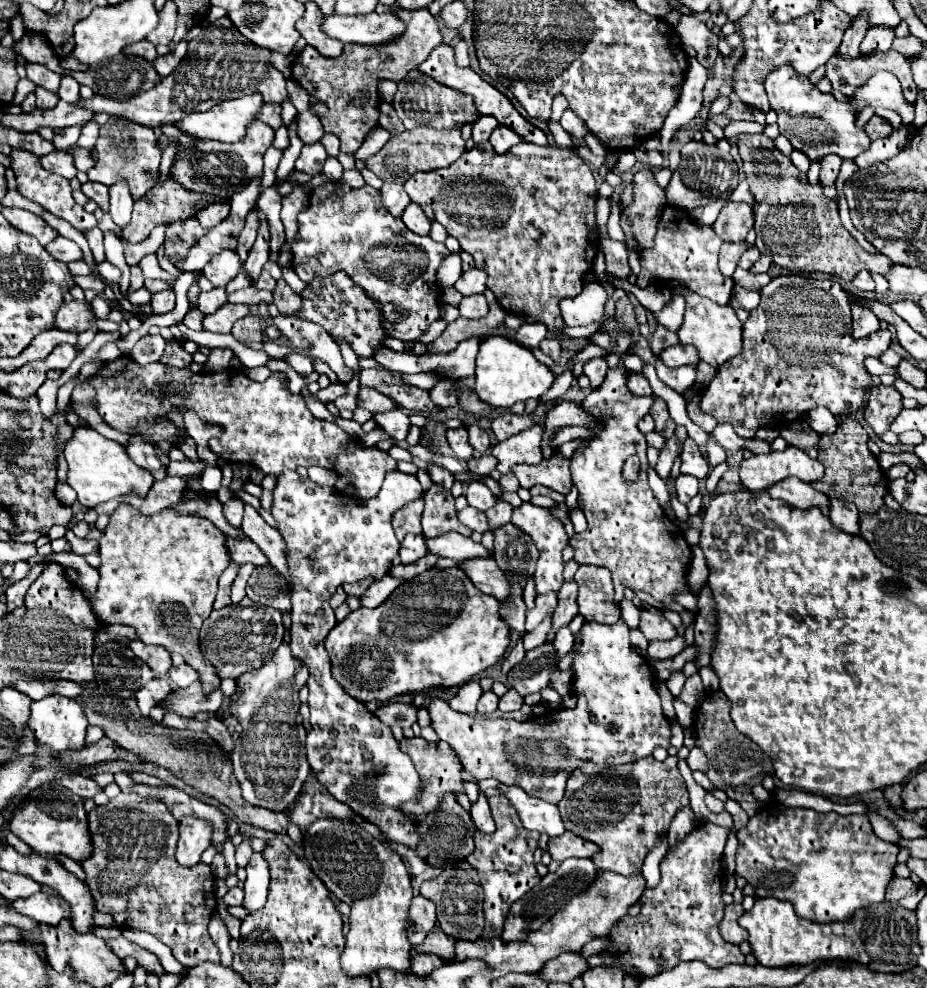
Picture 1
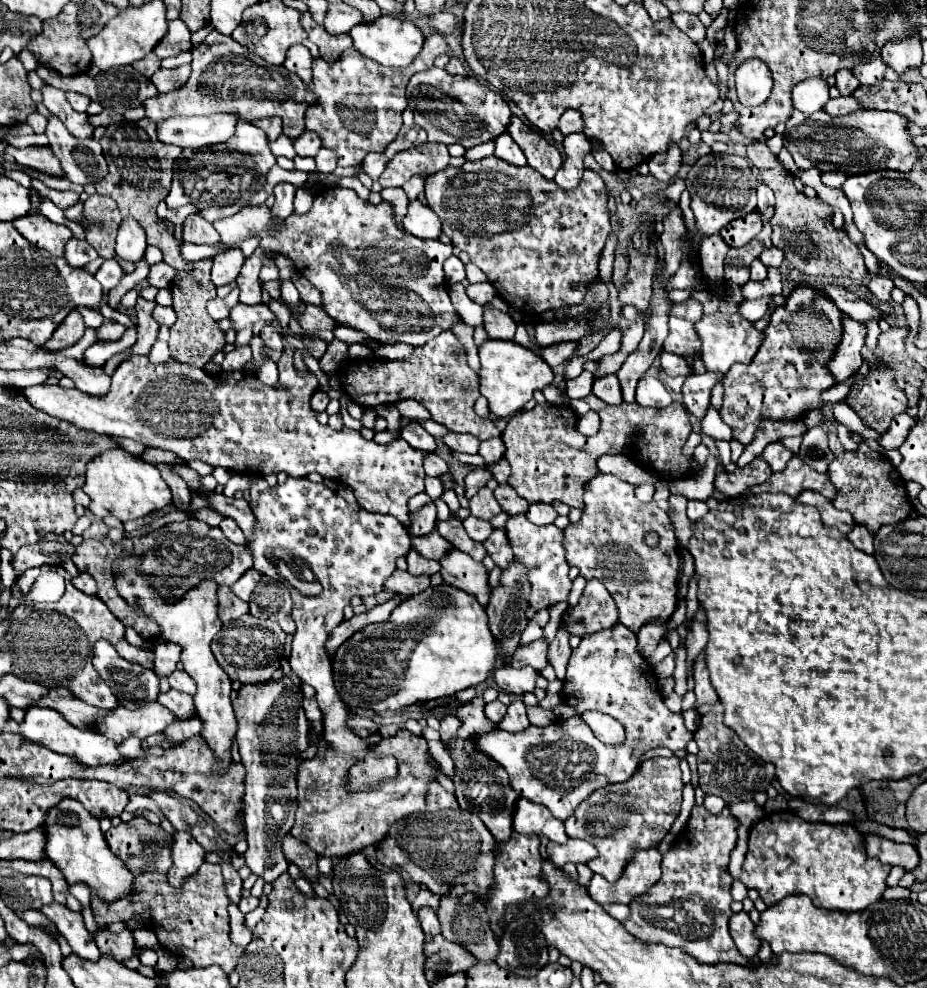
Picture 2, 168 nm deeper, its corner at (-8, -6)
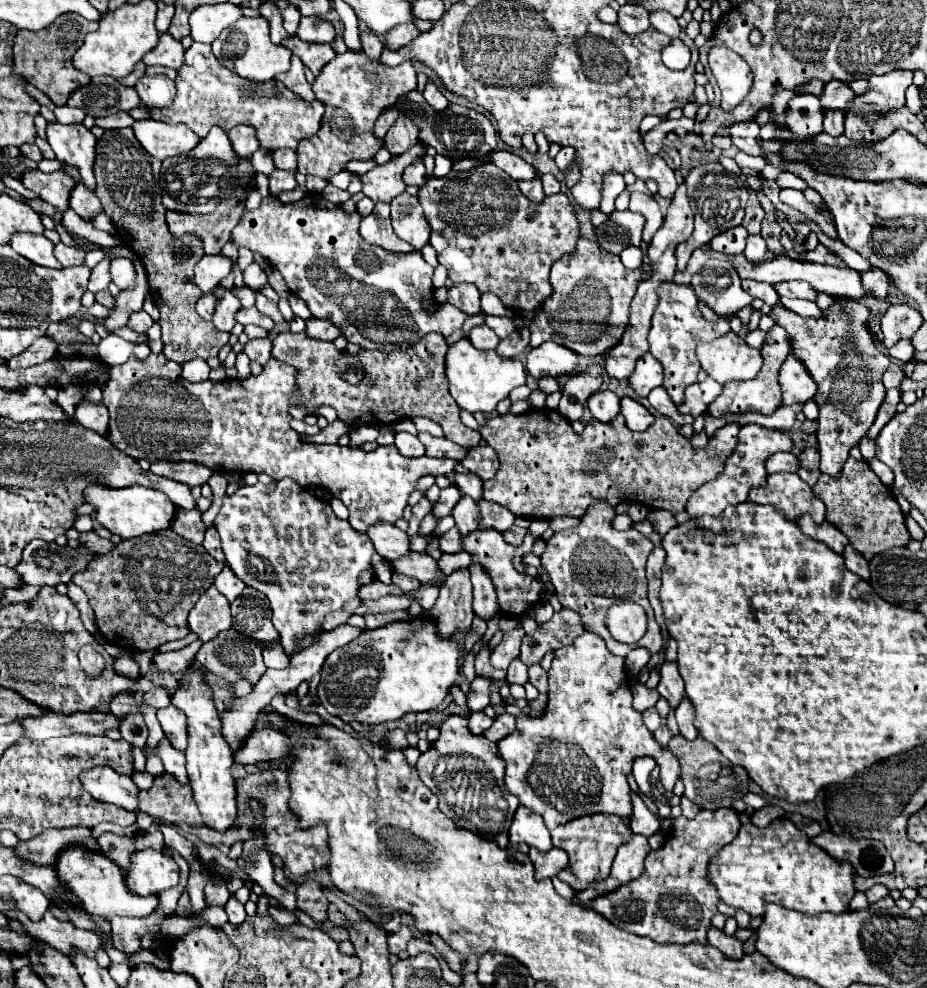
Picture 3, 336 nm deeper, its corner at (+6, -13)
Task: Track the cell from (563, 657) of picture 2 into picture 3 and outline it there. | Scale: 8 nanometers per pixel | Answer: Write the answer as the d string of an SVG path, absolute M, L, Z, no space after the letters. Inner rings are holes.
M539 663L529 667L529 681L537 687L539 693L547 693L547 671Z

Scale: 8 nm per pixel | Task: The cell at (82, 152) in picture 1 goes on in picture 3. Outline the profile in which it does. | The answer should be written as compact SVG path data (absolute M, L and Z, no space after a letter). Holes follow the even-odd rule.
M65 165L63 171L75 179L75 187L73 187L71 197L69 197L69 207L71 207L79 217L83 217L83 219L89 219L91 215L99 213L99 211L101 211L101 203L99 203L97 195L83 183L77 167Z

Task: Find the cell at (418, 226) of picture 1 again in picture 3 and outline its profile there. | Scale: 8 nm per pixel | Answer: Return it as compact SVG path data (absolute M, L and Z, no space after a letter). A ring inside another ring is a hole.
M407 193L397 195L391 201L391 221L395 235L407 241L413 249L423 249L425 245L429 245L431 227L421 213L417 197L411 197Z

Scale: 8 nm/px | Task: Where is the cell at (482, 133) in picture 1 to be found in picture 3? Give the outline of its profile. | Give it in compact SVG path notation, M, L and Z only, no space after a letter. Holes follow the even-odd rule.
M435 155L435 171L433 175L437 177L445 177L453 167L453 161L449 157L443 157L443 155Z

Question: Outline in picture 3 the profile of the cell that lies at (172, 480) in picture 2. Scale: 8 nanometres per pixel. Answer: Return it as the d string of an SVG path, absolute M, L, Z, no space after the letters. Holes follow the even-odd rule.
M177 507L171 529L177 535L181 535L181 537L185 537L185 539L189 539L193 543L203 543L203 533L205 533L207 527L205 527L205 523L201 519L201 513L197 509L183 511L183 509Z

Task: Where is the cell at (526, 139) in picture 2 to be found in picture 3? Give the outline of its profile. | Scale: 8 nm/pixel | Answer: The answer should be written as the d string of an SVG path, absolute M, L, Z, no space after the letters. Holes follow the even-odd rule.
M535 173L535 177L531 181L519 181L519 189L525 193L525 197L529 197L531 201L541 201L545 197L543 187L541 187L541 175Z

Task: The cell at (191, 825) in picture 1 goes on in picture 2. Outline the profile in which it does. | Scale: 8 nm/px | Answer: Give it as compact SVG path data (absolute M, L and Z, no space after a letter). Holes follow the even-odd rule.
M175 832L171 846L171 860L173 866L171 872L167 872L169 884L179 888L189 876L193 876L199 870L199 866L205 860L205 850L193 840L189 832Z

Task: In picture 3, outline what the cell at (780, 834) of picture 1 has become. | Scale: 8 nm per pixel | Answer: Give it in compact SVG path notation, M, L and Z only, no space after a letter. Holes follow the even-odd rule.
M785 817L773 821L767 829L759 829L753 823L741 825L737 837L729 845L725 845L725 849L721 849L721 853L709 863L709 879L717 887L719 899L735 909L739 907L747 911L749 915L763 915L763 909L769 901L805 915L819 915L825 911L835 915L845 913L849 911L849 903L857 893L855 875L857 871L853 869L853 865L849 865L849 861L837 861L829 857L829 853L811 843L811 837Z

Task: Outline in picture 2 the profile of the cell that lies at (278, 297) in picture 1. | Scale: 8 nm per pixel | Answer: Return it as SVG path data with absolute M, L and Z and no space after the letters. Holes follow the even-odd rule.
M307 304L305 314L301 316L301 328L305 332L321 332L321 330L333 330L337 322L317 304Z

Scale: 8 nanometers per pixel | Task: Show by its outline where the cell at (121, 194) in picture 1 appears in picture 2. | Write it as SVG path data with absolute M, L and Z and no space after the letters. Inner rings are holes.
M125 218L117 234L115 246L117 256L129 264L137 264L145 256L145 250L147 250L145 232L131 218Z

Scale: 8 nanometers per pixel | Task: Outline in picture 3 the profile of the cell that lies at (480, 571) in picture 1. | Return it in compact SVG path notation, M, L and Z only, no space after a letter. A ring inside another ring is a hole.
M411 551L409 555L401 557L401 561L393 561L391 567L395 573L415 577L421 583L429 583L429 585L443 585L445 583L445 575L439 569L439 563L427 551L421 551L421 553Z

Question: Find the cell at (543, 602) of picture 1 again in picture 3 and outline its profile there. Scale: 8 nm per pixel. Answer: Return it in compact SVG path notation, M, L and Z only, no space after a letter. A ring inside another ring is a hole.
M519 623L513 631L505 633L503 641L493 649L491 653L491 665L497 667L497 669L507 669L511 659L519 657L519 647L521 647L521 639L525 637L525 631L523 631L523 625Z

